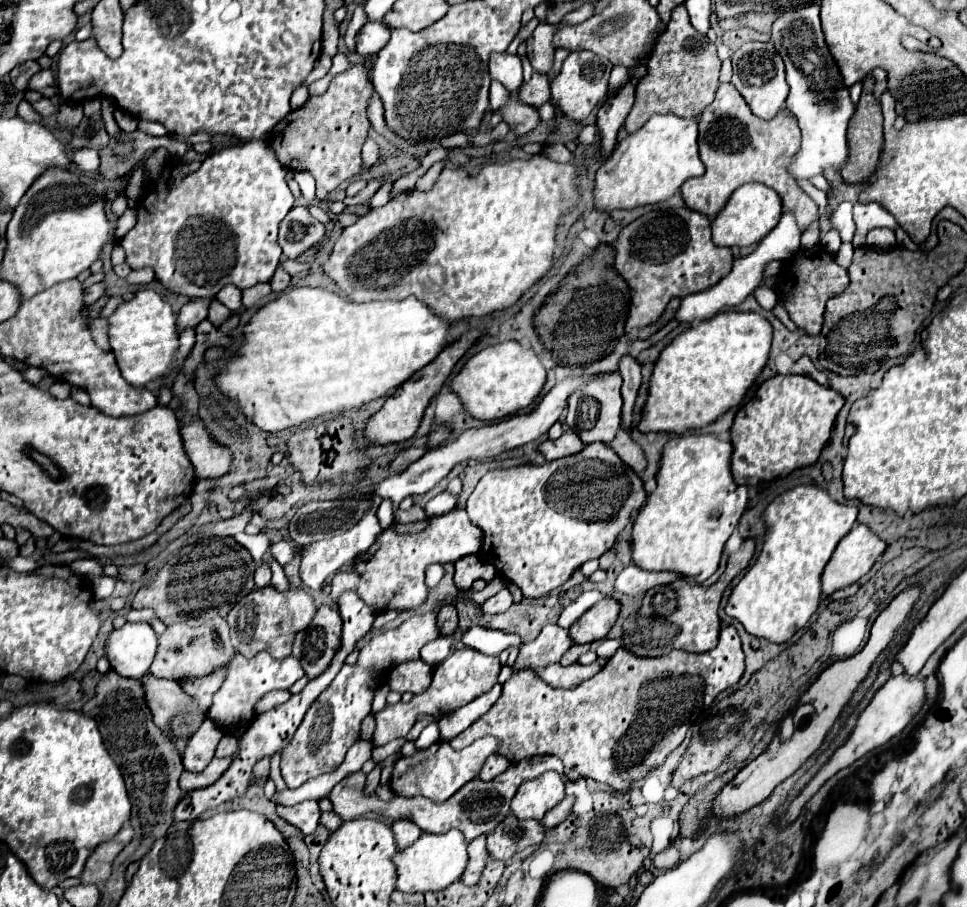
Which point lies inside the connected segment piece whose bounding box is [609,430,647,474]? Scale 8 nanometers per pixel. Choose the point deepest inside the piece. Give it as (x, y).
(629, 451)

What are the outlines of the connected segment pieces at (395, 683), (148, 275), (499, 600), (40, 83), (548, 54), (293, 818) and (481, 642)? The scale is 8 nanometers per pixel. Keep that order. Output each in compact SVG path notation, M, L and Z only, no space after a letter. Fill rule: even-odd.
M411 660L405 664L399 664L397 668L393 668L389 672L389 688L403 694L403 692L411 692L411 694L419 694L425 692L431 684L431 676L433 676L433 668L429 664L425 664L423 660Z
M143 268L143 270L135 270L135 273L130 273L127 277L127 282L131 285L143 286L143 284L149 284L153 278L155 278L153 270L151 268Z
M503 588L503 590L499 590L495 596L491 596L491 598L481 606L481 610L483 610L485 614L501 614L501 612L505 612L511 604L513 604L513 596L511 596L511 592L509 592L507 588Z
M39 70L37 76L33 76L33 78L29 80L29 90L37 90L37 92L41 92L45 98L53 96L53 94L57 92L53 72L51 72L51 70Z
M539 24L533 30L533 34L527 38L527 58L529 58L535 72L547 74L551 70L553 52L555 52L551 38L553 38L555 30L557 28L551 24Z
M303 800L295 806L283 806L277 804L277 814L285 818L289 824L297 826L303 834L313 834L315 828L319 826L319 804L315 800Z
M473 626L463 634L465 646L479 650L487 656L499 656L509 646L521 646L521 636L515 632L501 632L501 630L489 630L481 626Z

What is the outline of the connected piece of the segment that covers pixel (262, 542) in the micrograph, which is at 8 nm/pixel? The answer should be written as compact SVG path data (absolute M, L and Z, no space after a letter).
M240 532L234 536L234 539L249 551L256 563L261 562L261 558L265 553L265 550L267 550L270 542L265 533L249 535L245 532Z

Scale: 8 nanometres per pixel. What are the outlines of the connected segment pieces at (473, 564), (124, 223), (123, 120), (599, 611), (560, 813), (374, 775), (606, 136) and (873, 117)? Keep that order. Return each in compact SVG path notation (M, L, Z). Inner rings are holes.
M475 554L473 556L463 556L463 560L455 562L455 584L461 590L469 590L471 584L479 578L491 582L495 578L495 568L491 564L481 562Z
M127 208L127 210L121 214L119 222L117 222L117 228L115 228L117 238L123 238L123 236L135 226L135 222L137 222L137 212L135 212L135 208Z
M119 108L115 110L115 120L123 132L135 132L137 130L137 120Z
M607 598L607 600L599 602L597 606L589 608L585 612L585 616L581 616L569 628L569 636L577 644L601 640L607 636L607 632L615 624L617 616L619 616L619 602L615 598Z
M565 796L563 802L559 802L553 810L549 810L549 812L543 816L541 822L543 822L547 828L559 826L563 820L567 820L567 816L571 816L573 804L575 804L575 796Z
M377 762L377 764L375 764L375 768L373 768L373 772L371 772L371 774L367 774L367 786L365 786L365 792L373 792L373 790L379 786L381 770L383 770L383 766L381 766L381 762Z
M641 64L637 70L633 70L631 76L633 76L633 82L627 84L617 96L607 98L607 102L597 112L597 128L601 132L601 150L605 154L611 154L615 148L617 130L623 126L623 122L633 106L635 84L639 82L641 76L645 76L645 64Z
M867 76L863 80L863 94L861 100L857 102L857 110L853 118L849 120L849 130L847 130L847 140L849 140L849 160L841 168L841 178L847 184L865 184L877 170L881 148L883 148L883 112L879 100L873 96L873 84L875 80Z

